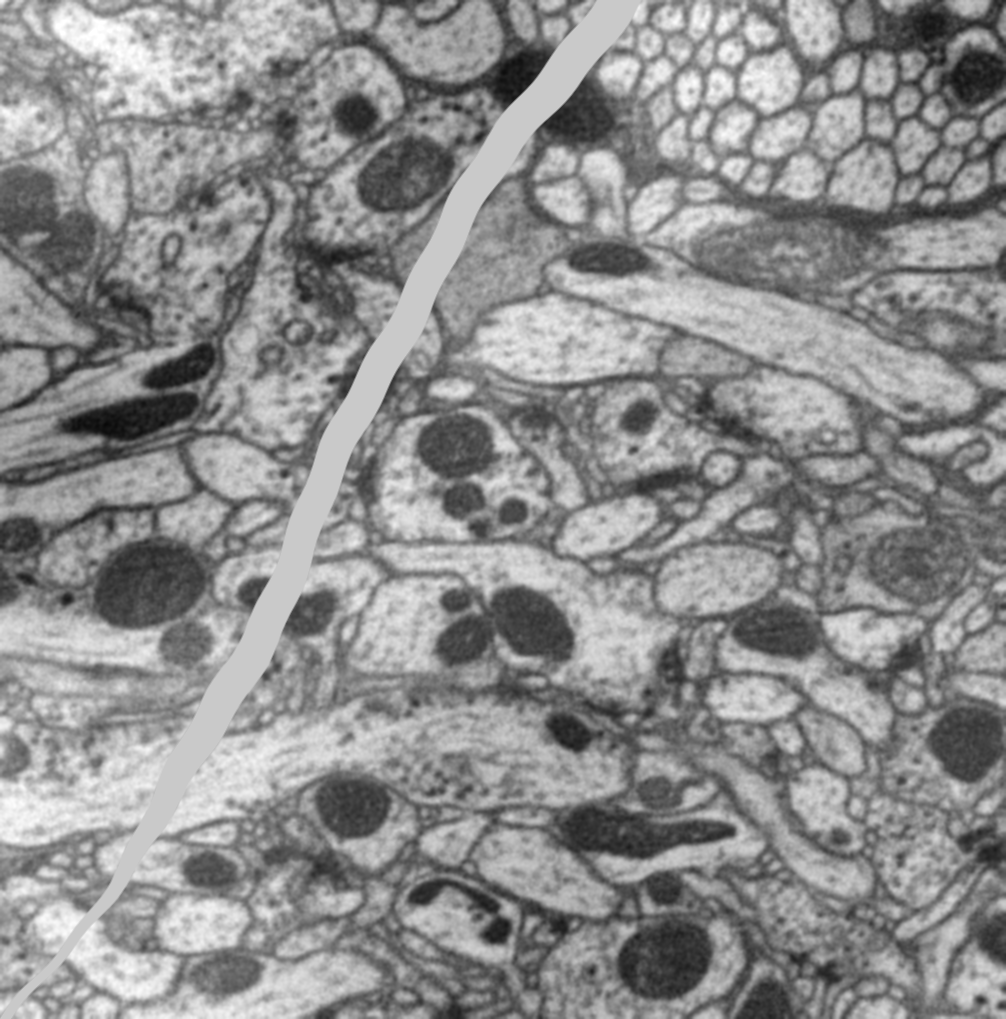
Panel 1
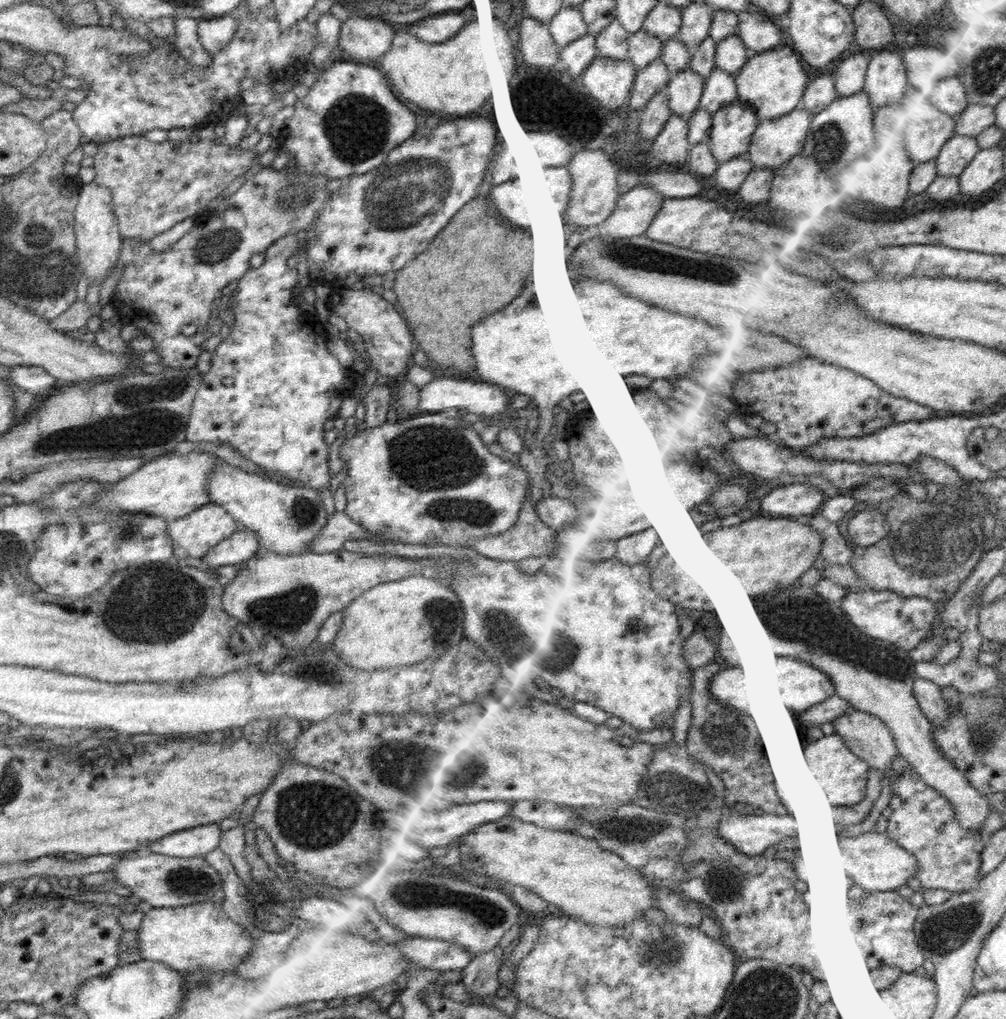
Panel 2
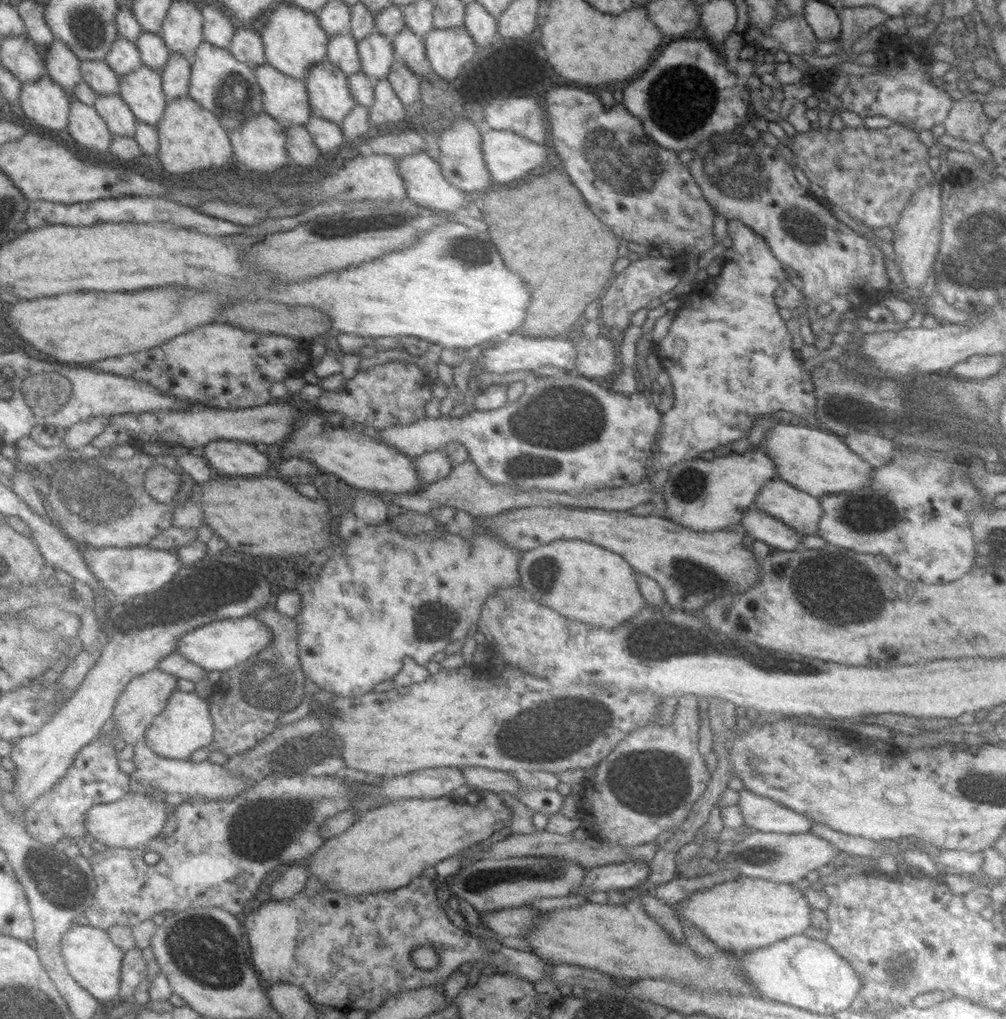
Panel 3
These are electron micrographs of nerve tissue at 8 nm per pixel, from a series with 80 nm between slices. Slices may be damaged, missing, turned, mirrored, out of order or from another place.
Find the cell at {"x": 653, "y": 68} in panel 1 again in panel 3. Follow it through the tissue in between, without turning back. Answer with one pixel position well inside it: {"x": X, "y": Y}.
{"x": 409, "y": 47}

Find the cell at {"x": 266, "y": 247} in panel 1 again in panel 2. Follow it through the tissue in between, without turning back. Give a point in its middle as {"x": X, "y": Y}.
{"x": 285, "y": 386}

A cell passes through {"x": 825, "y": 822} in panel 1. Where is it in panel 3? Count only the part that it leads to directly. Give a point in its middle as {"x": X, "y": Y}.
{"x": 185, "y": 725}

